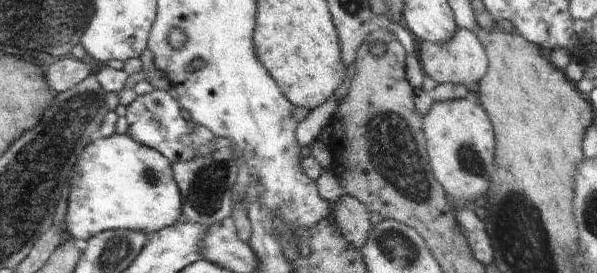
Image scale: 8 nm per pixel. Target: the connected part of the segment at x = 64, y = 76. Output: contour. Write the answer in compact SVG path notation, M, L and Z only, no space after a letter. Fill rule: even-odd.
M71 56L57 60L45 70L45 82L57 93L67 91L83 82L93 72L94 63L88 59L75 59Z

